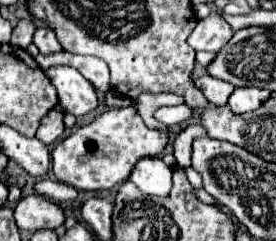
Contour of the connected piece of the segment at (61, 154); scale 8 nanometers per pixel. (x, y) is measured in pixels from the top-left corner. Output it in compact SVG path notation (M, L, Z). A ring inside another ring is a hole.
M135 106L111 108L57 144L51 154L53 172L57 180L77 190L109 190L115 184L127 180L133 172L133 166L141 158L161 154L165 144L167 134L155 128L147 128Z

